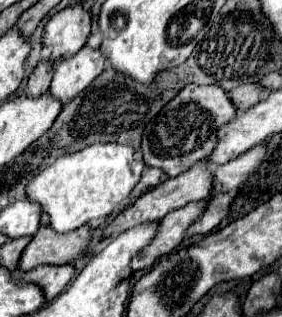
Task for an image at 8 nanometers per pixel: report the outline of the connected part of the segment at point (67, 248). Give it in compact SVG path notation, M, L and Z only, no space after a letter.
M43 213L37 235L21 255L19 269L31 271L37 265L63 265L81 259L91 243L91 231L93 229L89 225L83 225L71 233L51 231L49 215Z

